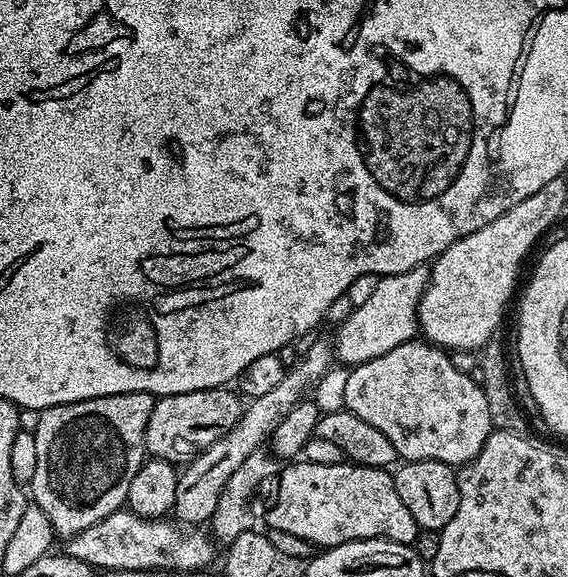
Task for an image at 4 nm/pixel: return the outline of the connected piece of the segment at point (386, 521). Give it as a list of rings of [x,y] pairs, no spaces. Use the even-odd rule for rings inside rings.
[[[291,461],[278,472],[279,492],[265,516],[266,526],[293,533],[296,537],[326,549],[354,539],[392,539],[414,544],[421,535],[413,513],[405,509],[397,493],[394,474],[382,467],[360,467],[344,461],[333,465],[317,465]]]

